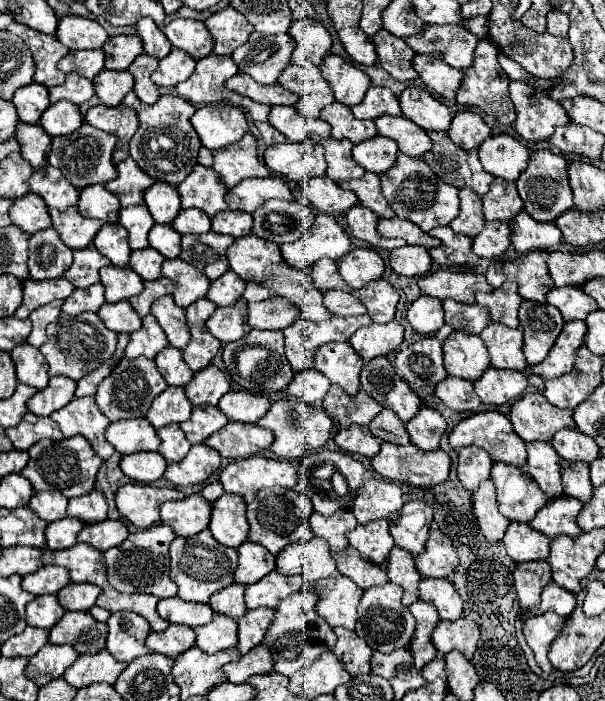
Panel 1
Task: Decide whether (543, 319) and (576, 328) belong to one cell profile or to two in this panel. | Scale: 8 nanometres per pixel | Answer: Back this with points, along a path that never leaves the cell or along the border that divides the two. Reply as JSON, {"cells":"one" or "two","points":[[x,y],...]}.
{"cells":"two","points":[[528,365],[534,366],[547,358],[553,344],[555,344],[563,329],[564,321]]}

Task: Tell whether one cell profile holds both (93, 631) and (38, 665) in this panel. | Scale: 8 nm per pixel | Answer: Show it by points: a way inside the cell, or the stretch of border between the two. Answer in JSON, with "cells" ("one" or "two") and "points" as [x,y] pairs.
{"cells":"two","points":[[48,643],[54,645],[71,645],[80,655]]}

